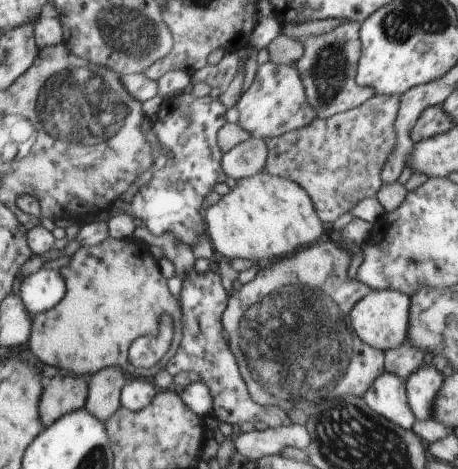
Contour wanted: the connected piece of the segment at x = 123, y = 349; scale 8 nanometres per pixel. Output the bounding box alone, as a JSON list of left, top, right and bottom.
[29,235,184,378]

